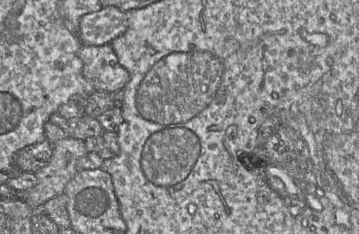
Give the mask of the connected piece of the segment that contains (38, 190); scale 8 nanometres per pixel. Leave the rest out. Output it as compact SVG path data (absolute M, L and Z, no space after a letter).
M69 137L53 143L50 162L35 172L37 183L24 193L24 200L38 211L49 199L63 194L67 183L78 172L77 162L87 153L84 140Z

